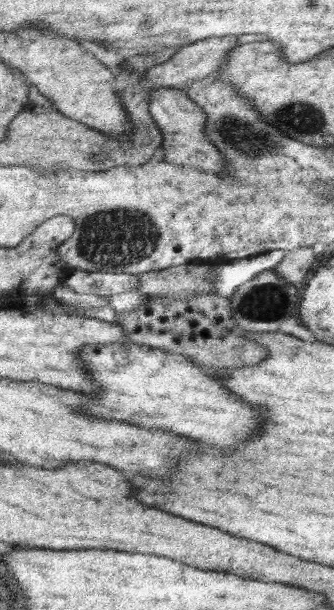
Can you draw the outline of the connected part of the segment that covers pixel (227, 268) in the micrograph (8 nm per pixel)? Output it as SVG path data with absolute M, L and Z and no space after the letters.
M276 249L215 265L216 281L213 281L215 293L230 299L242 284L251 282L254 277L267 269L275 269L287 253L288 251L284 249Z

